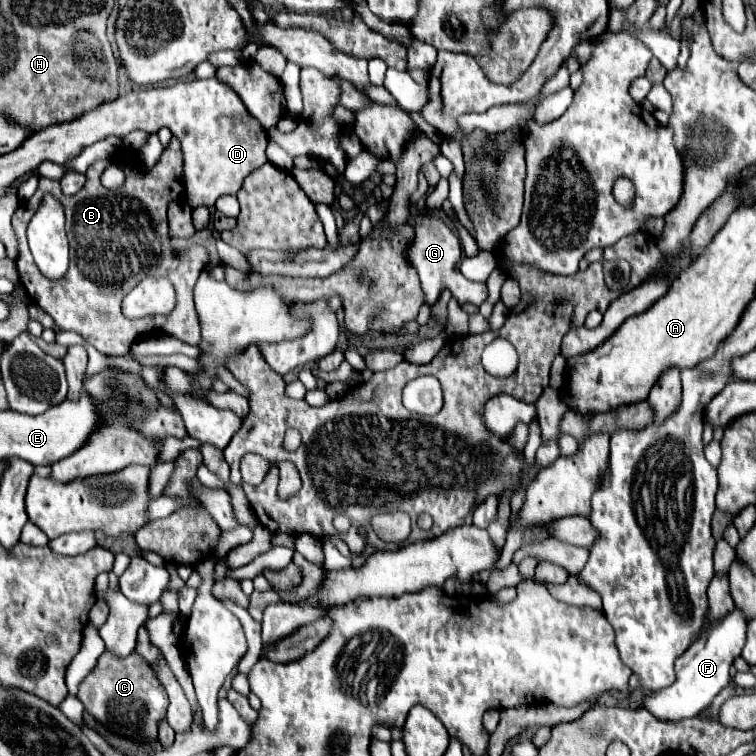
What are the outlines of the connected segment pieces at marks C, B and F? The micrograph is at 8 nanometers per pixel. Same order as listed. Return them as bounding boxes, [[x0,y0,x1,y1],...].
[[78,651,168,745],[14,139,208,355],[644,609,746,721]]

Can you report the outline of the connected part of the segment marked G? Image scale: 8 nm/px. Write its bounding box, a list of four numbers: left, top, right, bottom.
[406,209,488,305]

